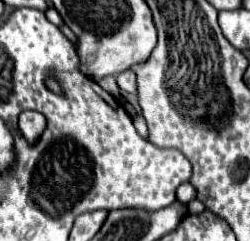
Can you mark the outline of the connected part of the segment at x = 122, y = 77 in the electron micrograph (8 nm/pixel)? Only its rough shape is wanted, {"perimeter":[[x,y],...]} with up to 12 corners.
{"perimeter":[[128,70],[116,76],[120,92],[136,94],[134,76]]}

